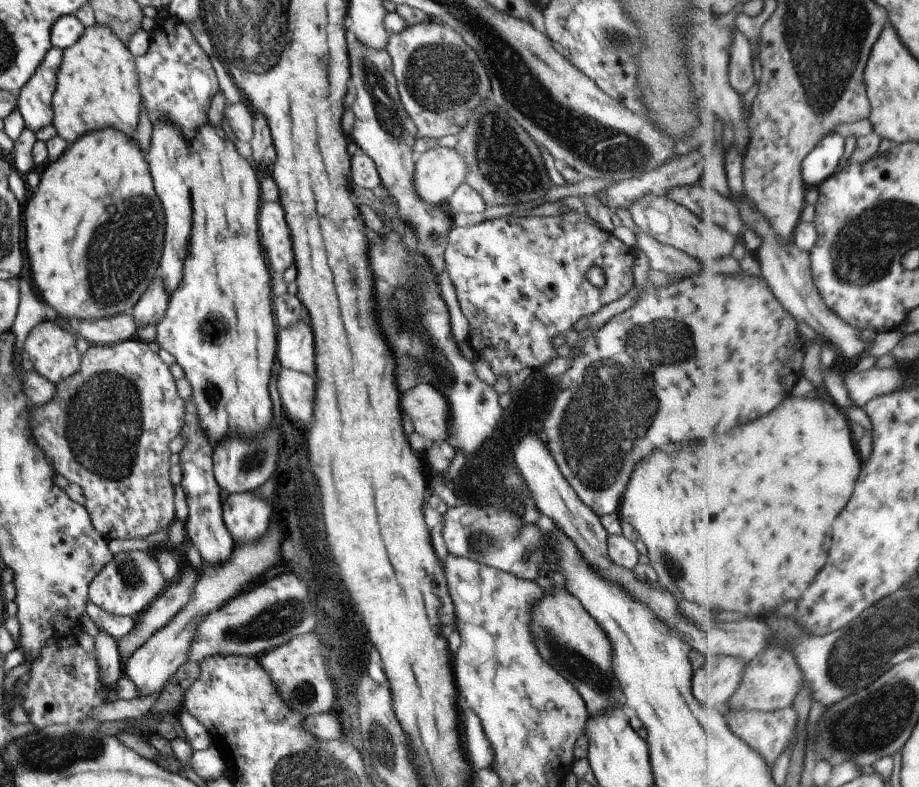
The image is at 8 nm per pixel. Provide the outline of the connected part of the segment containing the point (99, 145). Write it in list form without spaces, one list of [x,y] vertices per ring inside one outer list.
[[[102,128],[102,130],[86,132],[84,136],[80,136],[80,140],[76,140],[74,146],[68,146],[64,154],[60,156],[60,160],[56,160],[56,162],[48,161],[46,166],[48,168],[43,171],[38,190],[32,194],[32,198],[29,194],[26,204],[24,204],[23,216],[23,223],[26,227],[26,252],[29,262],[29,268],[26,272],[37,290],[37,294],[46,305],[50,305],[56,310],[63,321],[70,323],[76,323],[78,320],[108,318],[108,316],[123,314],[128,309],[132,310],[142,294],[148,290],[148,284],[158,274],[163,251],[162,238],[164,238],[164,226],[166,226],[164,212],[162,212],[162,206],[160,206],[160,198],[158,198],[158,194],[152,186],[153,180],[145,153],[140,150],[140,146],[136,146],[136,142],[132,142],[132,138],[128,140],[120,132],[116,132],[116,128]]]

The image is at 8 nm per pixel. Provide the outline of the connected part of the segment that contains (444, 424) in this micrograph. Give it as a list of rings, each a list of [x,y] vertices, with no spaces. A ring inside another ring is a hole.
[[[419,382],[416,388],[400,396],[400,410],[412,420],[414,430],[432,440],[432,442],[446,442],[448,440],[448,414],[450,414],[450,400],[445,394],[432,384]]]

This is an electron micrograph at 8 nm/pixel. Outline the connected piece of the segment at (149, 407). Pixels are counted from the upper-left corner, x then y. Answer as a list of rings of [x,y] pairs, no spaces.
[[[138,338],[125,340],[124,342],[114,343],[111,345],[91,345],[88,351],[80,358],[80,368],[70,378],[62,380],[56,386],[56,394],[48,404],[40,404],[40,406],[33,406],[30,404],[30,430],[32,430],[32,438],[36,440],[38,448],[44,452],[46,460],[54,466],[56,473],[64,476],[68,482],[78,484],[84,492],[86,502],[84,508],[90,514],[90,520],[96,528],[96,532],[100,536],[104,536],[106,540],[112,539],[128,540],[128,538],[148,538],[150,534],[168,530],[175,519],[174,510],[174,484],[171,481],[171,464],[170,456],[170,442],[180,434],[182,426],[184,426],[184,404],[178,394],[176,388],[176,380],[170,372],[168,366],[160,358],[157,352],[153,352],[148,343]]]

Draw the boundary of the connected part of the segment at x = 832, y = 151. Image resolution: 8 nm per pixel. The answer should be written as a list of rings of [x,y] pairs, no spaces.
[[[840,133],[826,136],[803,164],[803,177],[806,183],[818,188],[823,182],[835,176],[842,168],[844,154],[846,154],[846,137]]]

